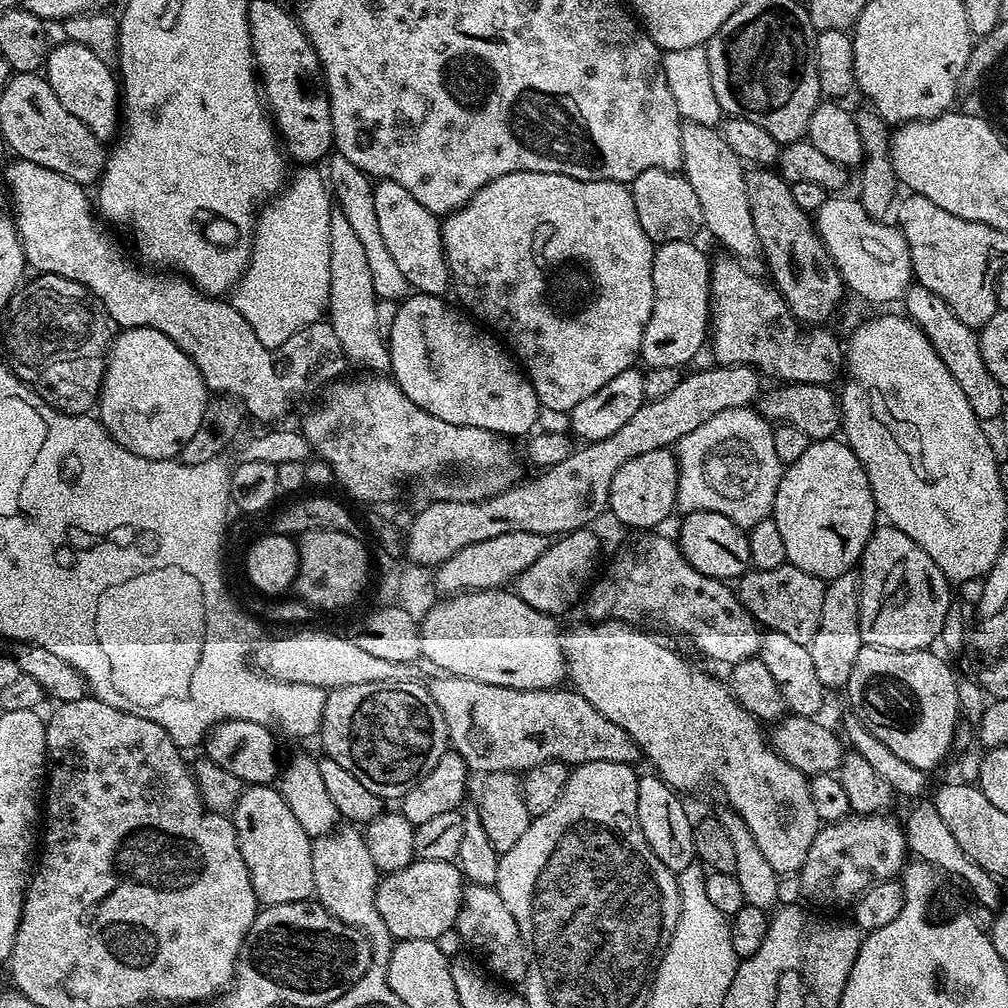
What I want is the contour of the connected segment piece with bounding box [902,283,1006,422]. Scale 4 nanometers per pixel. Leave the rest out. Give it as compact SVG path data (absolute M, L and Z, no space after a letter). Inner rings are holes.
M913 283L912 287L904 293L902 307L905 308L903 311L908 319L919 326L922 334L926 334L938 358L946 362L958 386L962 386L962 394L966 394L966 402L970 402L970 410L974 410L974 414L981 422L989 422L988 420L992 419L995 421L1005 411L1006 389L997 382L994 374L990 374L990 370L986 370L986 362L982 362L977 329L966 326L966 322L962 322L962 318L958 318L958 314L954 314L954 310L950 310L950 306L946 306L946 302L942 302L942 298L934 294L934 290L926 290L926 286L918 283Z

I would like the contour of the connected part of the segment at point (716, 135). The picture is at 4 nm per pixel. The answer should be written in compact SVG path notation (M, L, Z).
M681 123L680 141L682 142L682 174L690 182L690 186L694 186L694 194L702 206L706 232L709 232L724 247L725 253L744 262L749 262L748 260L754 259L755 256L757 259L761 255L761 250L758 234L754 230L754 218L750 218L750 202L746 202L745 161L740 160L738 154L730 150L730 146L726 146L723 131L710 124Z

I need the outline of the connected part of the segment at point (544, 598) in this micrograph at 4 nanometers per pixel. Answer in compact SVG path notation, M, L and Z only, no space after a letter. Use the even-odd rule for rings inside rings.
M591 527L579 528L573 532L563 533L549 543L548 549L535 562L530 562L526 570L522 570L514 581L514 591L526 606L534 606L534 610L545 612L553 618L560 618L563 612L581 603L593 583L596 572L596 559L600 556L602 543Z

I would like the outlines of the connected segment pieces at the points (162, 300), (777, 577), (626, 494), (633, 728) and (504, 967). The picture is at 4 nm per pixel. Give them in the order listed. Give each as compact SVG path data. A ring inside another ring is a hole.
M19 158L11 162L13 164L4 168L4 180L12 187L10 208L14 213L16 232L22 242L27 267L49 272L52 276L61 276L64 280L73 280L74 283L89 288L100 299L99 307L115 327L117 324L117 329L153 328L166 334L166 338L170 338L174 346L182 349L194 362L194 366L198 366L198 374L202 374L204 387L209 393L235 398L242 405L243 411L247 415L249 412L256 420L276 420L291 410L295 400L300 400L311 392L319 393L333 380L345 375L346 357L328 322L308 324L286 338L282 346L264 348L262 342L254 338L250 322L246 322L246 318L242 318L242 314L238 314L238 310L227 299L213 298L207 292L201 292L187 276L177 275L176 280L171 280L168 277L171 275L145 270L139 263L131 264L124 257L123 250L112 244L111 238L104 233L105 225L98 219L93 201L89 193L88 196L84 193L87 191L81 185L54 170L46 170L46 166L38 166L38 162L26 162Z
M789 562L774 570L752 568L739 577L738 595L742 606L767 631L786 634L793 642L808 645L818 634L818 622L822 622L822 598L825 581L798 570Z
M672 448L650 450L646 454L638 454L638 458L630 458L630 462L618 466L618 474L614 474L614 478L610 482L607 511L625 529L659 529L656 527L676 508L679 473L680 468L676 465L676 453Z
M620 620L583 622L563 633L564 663L571 687L598 714L606 714L614 726L622 726L626 734L640 747L643 759L653 764L655 775L665 780L677 793L685 794L700 784L700 776L709 776L724 791L727 807L741 816L762 850L762 856L781 877L799 873L806 862L806 853L814 834L822 826L810 799L809 777L803 776L790 762L773 750L760 733L761 721L745 710L732 696L723 679L715 680L708 672L683 660L672 648L651 636L648 630L623 624Z
M468 884L465 887L455 930L464 939L467 951L497 981L508 986L523 985L528 969L528 951L524 949L522 934L518 930L518 922L514 922L514 914L510 914L506 902L502 902L495 887L486 884Z

